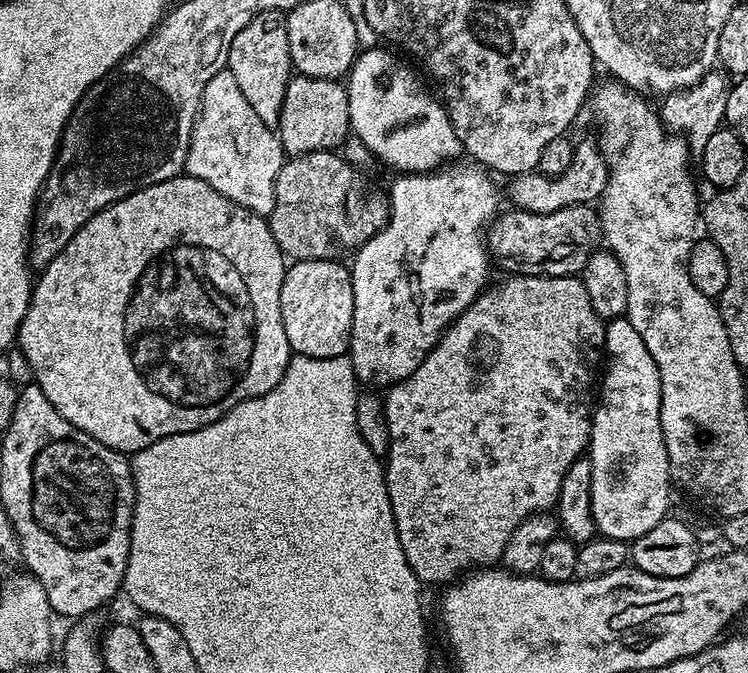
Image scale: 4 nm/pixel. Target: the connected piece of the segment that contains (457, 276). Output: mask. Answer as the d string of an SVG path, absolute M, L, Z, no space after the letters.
M449 163L435 172L397 175L392 189L386 192L387 222L351 257L354 322L348 352L357 381L369 389L384 390L410 378L410 374L422 366L448 325L476 301L489 283L490 253L482 233L497 215L500 196L492 181L495 179L481 165L460 163Z

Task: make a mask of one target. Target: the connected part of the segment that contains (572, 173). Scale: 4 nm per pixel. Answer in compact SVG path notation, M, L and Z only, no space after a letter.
M595 139L579 141L574 150L574 158L570 158L570 166L557 176L543 176L542 173L525 172L522 176L511 177L508 196L512 204L522 211L534 214L550 214L551 211L562 210L563 207L591 205L599 201L608 181L608 163L604 161L599 143Z

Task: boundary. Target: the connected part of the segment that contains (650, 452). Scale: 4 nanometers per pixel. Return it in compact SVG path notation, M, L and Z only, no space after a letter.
M626 316L605 323L604 354L588 447L591 513L599 535L629 543L669 513L672 479L662 434L661 379L654 358Z

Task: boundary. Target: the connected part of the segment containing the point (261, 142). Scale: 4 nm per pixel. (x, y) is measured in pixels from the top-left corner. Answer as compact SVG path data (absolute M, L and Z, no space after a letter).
M227 70L214 74L214 78L206 82L200 99L200 112L196 115L196 121L192 127L188 157L184 163L187 175L214 186L214 190L230 198L230 202L266 218L274 210L275 179L278 178L285 161L286 153L280 144L279 135L268 128L266 122L258 118L258 114L254 114L254 109L251 108L250 102L246 102L242 89L238 87L238 82L234 79L234 74Z

